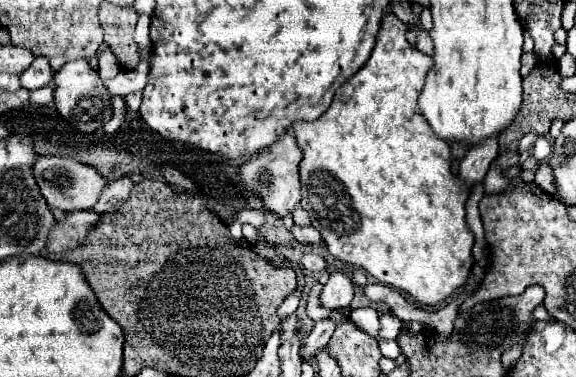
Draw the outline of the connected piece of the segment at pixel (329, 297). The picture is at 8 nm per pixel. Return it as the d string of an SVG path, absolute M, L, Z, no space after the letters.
M333 272L329 282L323 286L319 302L323 308L329 308L329 310L345 308L351 304L353 292L355 292L355 284L351 282L351 278L341 272Z

